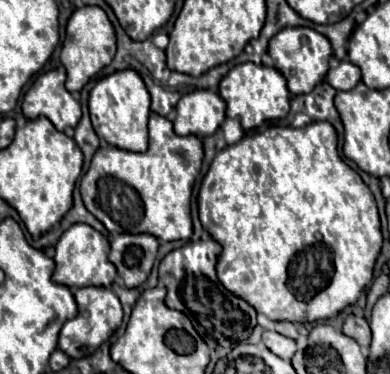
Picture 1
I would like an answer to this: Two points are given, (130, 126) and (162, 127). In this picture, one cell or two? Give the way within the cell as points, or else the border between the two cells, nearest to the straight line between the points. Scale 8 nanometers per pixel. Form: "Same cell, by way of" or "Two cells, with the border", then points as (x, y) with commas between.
Two cells, with the border (106, 145), (115, 146), (116, 148), (127, 150), (128, 152), (146, 152), (146, 150), (148, 150), (149, 148), (149, 136), (147, 125), (151, 113)

